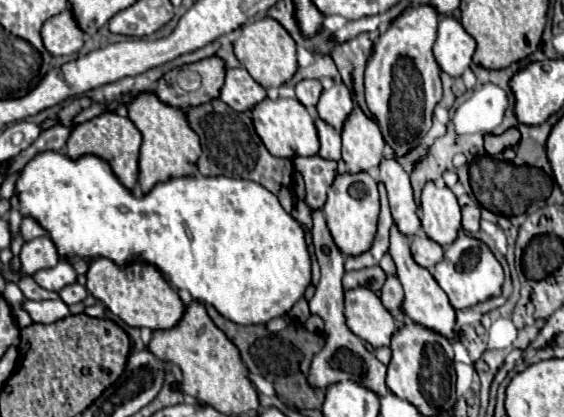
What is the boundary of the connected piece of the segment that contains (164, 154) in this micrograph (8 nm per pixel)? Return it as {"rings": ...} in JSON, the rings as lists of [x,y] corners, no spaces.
{"rings":[[[138,93],[136,99],[128,103],[128,117],[142,133],[140,147],[140,175],[138,181],[142,185],[142,191],[148,191],[152,183],[158,183],[160,179],[170,179],[172,175],[194,175],[196,173],[196,161],[202,153],[200,139],[188,125],[188,117],[178,107],[162,103],[152,93]]]}

